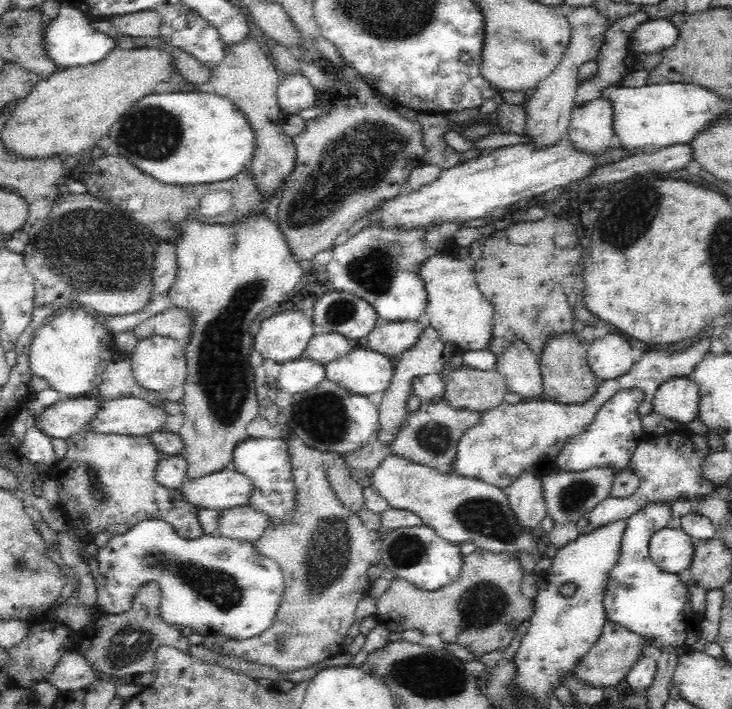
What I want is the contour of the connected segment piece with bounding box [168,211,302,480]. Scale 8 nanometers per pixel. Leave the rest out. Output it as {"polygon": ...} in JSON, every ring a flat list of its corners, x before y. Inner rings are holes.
{"polygon":[[251,211,234,223,204,223,187,219,176,224,176,234,178,236,170,241,176,254,176,278,168,295,172,305,188,306,197,314,191,341,185,349,187,377,182,400,185,419,179,430,184,443,182,456,188,462,186,477,194,480,224,470,233,460,236,446,249,437,246,426,258,412,253,370,248,361,252,346,252,320,274,302,280,302,286,292,300,282,302,268,293,258,275,218,268,213]]}

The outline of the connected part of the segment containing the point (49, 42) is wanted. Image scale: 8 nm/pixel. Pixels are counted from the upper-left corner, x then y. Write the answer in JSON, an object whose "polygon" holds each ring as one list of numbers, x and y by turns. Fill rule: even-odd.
{"polygon":[[68,2,61,3,60,14,47,25,46,46,49,55,62,67,81,67,104,60,116,47,116,39,96,30,93,19]]}

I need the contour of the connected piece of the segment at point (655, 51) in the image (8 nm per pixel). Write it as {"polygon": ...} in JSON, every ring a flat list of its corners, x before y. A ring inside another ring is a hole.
{"polygon":[[657,18,645,22,634,31,631,55,650,53,656,58,662,51,660,48,668,48,676,40,678,40,678,28,668,18]]}

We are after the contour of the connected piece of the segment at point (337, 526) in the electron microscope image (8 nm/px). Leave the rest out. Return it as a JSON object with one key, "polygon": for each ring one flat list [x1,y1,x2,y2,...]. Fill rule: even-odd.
{"polygon":[[286,426,284,442,291,456,291,474,294,483,292,508,286,516,270,517,270,524,265,528,264,534,250,542,254,552,276,561,282,571,284,590,280,596,278,610,270,626,252,638,232,640,231,636,226,636,228,640,222,642,224,636,214,636,210,633,210,636,203,636,202,644,222,654,234,654,246,661,269,665,282,673,290,673,338,656,343,646,350,641,348,629,354,621,356,606,369,594,371,587,369,570,372,566,381,565,383,539,378,536,378,530,364,526,354,511,348,509,331,489,323,468,323,451,308,446,288,426]]}

